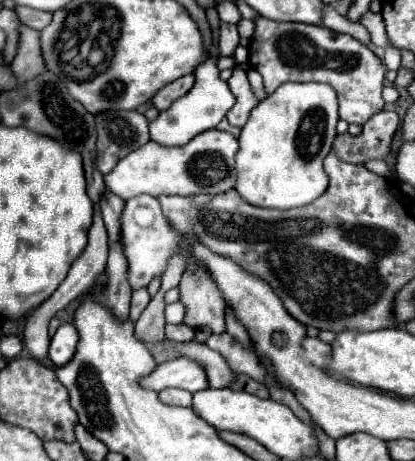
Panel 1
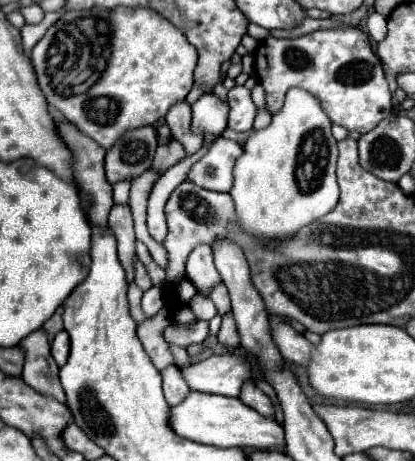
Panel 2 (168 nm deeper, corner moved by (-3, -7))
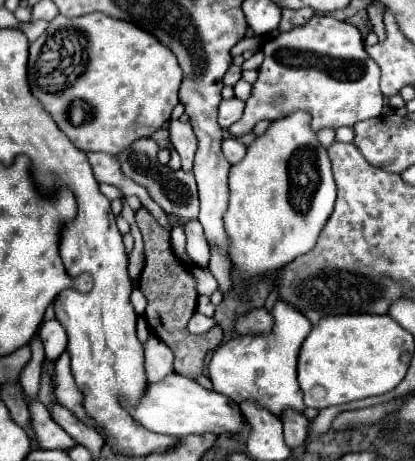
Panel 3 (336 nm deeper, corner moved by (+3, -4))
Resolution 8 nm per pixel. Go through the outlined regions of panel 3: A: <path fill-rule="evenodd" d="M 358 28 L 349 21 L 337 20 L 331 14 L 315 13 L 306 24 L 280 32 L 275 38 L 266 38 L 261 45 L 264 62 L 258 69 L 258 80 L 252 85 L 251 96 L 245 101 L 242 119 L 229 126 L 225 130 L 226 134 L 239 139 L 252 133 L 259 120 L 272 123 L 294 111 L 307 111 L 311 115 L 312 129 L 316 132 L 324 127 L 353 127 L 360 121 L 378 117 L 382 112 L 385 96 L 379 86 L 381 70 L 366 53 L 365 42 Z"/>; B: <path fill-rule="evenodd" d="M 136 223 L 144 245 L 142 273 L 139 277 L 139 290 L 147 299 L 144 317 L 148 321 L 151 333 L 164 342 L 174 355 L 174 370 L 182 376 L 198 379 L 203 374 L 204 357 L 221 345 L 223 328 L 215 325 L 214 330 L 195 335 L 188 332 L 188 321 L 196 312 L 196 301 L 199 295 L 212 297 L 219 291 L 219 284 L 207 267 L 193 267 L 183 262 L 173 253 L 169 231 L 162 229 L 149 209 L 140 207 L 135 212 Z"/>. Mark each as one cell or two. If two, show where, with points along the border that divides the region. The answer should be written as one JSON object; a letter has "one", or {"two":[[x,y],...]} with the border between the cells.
{"A":"one","B":{"two":[[190,266],[189,271],[195,282],[195,290],[199,294]]}}

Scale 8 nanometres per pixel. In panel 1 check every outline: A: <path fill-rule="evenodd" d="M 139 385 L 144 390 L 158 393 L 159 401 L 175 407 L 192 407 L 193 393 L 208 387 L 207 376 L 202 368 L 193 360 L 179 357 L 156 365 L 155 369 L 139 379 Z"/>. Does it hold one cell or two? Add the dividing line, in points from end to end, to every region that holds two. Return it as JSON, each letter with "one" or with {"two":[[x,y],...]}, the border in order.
{"A":{"two":[[158,393],[167,387],[178,387],[192,393]]}}

